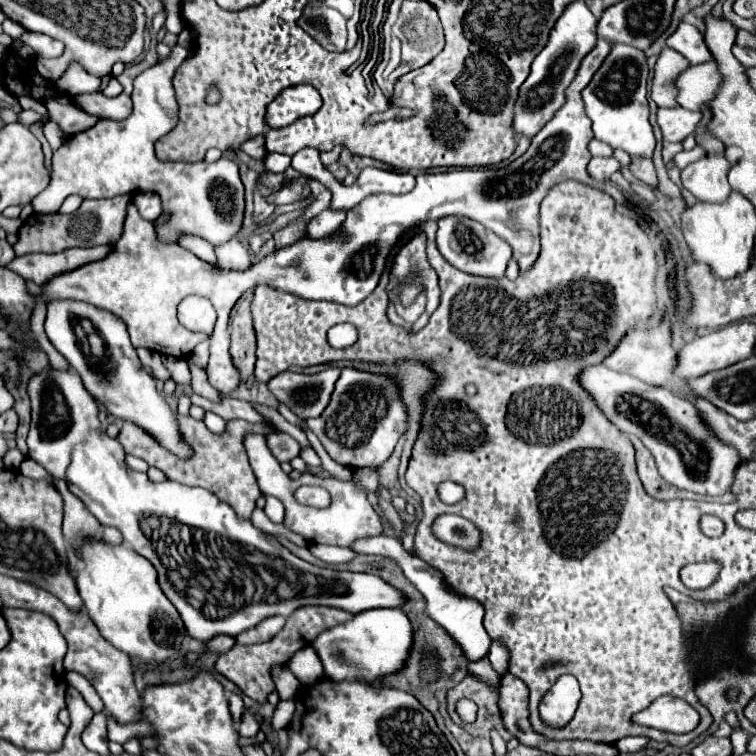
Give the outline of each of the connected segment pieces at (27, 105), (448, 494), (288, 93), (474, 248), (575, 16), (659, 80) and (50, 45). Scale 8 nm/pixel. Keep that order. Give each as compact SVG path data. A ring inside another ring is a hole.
M23 95L19 98L19 104L22 108L35 111L41 114L42 116L45 116L48 113L44 103L36 101L28 97L27 95Z
M446 481L438 487L438 497L444 501L444 503L460 503L464 499L464 487L458 485L458 483L452 483L452 481Z
M296 85L284 89L270 105L268 105L268 123L274 127L284 127L300 117L312 115L322 107L322 99L312 89L312 85Z
M448 215L438 219L438 231L436 231L436 245L442 257L454 265L456 269L478 275L478 277L494 277L500 279L504 277L508 259L512 255L512 249L506 241L496 237L492 231L484 229L480 223L468 219L468 217L458 217L458 215Z
M574 1L556 21L550 31L546 47L536 55L528 79L520 85L518 99L514 103L514 131L532 139L544 123L560 109L564 103L564 89L572 83L582 57L596 45L596 23L598 19L590 13L584 1Z
M670 47L662 49L662 53L656 61L656 67L654 67L654 81L652 81L652 93L650 93L650 99L658 107L676 107L674 79L688 65L690 65L688 59L684 55L680 55L678 51L674 51Z
M24 33L24 37L20 37L20 41L24 41L24 45L32 47L36 51L38 57L46 57L46 59L56 59L62 55L64 45L48 35L40 35L40 33Z

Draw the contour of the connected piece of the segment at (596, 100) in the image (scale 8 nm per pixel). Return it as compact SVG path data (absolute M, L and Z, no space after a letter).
M614 45L604 65L596 71L588 87L582 89L582 101L598 141L608 143L612 149L622 149L632 157L636 155L650 159L656 149L656 137L648 121L646 77L648 67L644 53L630 45Z

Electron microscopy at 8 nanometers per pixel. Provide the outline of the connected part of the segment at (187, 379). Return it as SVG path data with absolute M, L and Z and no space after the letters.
M161 354L161 359L165 367L172 374L172 379L178 384L188 384L191 382L191 374L185 359Z

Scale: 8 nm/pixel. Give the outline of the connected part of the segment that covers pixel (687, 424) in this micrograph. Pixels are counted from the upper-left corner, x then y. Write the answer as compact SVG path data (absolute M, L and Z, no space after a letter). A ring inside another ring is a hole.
M604 365L584 367L582 373L578 375L578 381L580 381L582 389L594 399L598 409L606 415L606 419L612 425L616 425L626 435L640 437L640 441L652 451L660 475L670 485L674 485L678 489L698 493L698 495L706 495L706 497L716 497L716 495L724 495L724 493L730 491L730 487L734 483L734 473L736 473L736 469L740 465L740 459L736 457L736 451L732 447L716 441L716 437L712 437L708 433L708 427L704 425L704 421L700 421L700 415L696 413L696 409L694 409L694 405L690 401L686 401L686 399L682 399L678 395L672 395L668 389L646 385L646 383L638 381L632 375L612 371L612 369L604 367Z

